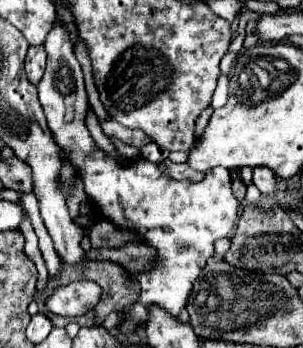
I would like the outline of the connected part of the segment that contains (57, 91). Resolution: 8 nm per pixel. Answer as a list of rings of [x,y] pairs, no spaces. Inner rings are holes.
[[[59,18],[53,22],[43,46],[47,50],[47,70],[37,84],[37,90],[57,144],[61,148],[73,148],[73,160],[77,160],[77,168],[81,168],[81,180],[85,178],[85,192],[95,202],[99,214],[121,228],[137,232],[159,252],[155,270],[135,276],[141,284],[141,296],[137,304],[125,308],[129,320],[121,324],[121,330],[133,332],[139,322],[145,322],[149,304],[157,304],[175,316],[187,304],[193,282],[207,258],[213,256],[213,242],[227,238],[237,226],[239,202],[231,192],[229,170],[217,166],[207,170],[201,182],[177,182],[149,160],[139,158],[129,164],[119,164],[105,156],[93,144],[93,138],[85,128],[85,108],[89,108],[89,104],[83,72],[73,54],[69,30]]]

